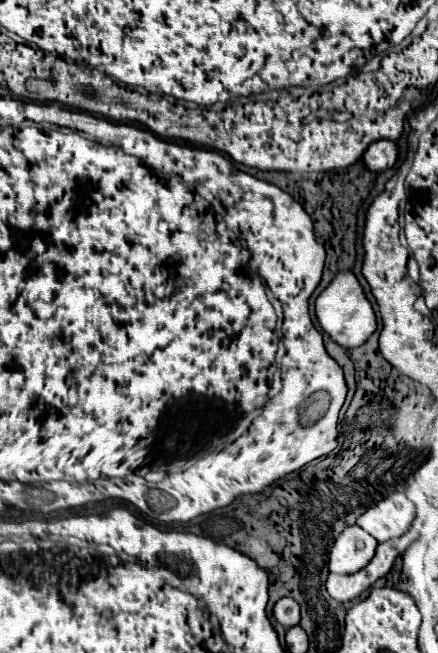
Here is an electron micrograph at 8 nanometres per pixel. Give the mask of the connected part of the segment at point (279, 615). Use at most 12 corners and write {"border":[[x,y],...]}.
{"border":[[281,598],[273,616],[285,628],[299,624],[299,604]]}

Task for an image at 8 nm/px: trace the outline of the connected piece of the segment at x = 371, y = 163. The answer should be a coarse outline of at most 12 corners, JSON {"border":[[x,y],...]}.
{"border":[[373,142],[361,156],[369,172],[381,172],[395,164],[397,144]]}

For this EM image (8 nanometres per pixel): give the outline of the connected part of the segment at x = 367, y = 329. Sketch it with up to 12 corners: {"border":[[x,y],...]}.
{"border":[[337,272],[317,296],[323,332],[343,348],[377,328],[353,272]]}

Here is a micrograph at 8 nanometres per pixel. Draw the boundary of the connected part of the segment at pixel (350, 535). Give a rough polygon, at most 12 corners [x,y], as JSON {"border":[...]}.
{"border":[[347,526],[329,550],[329,572],[369,564],[377,540]]}

